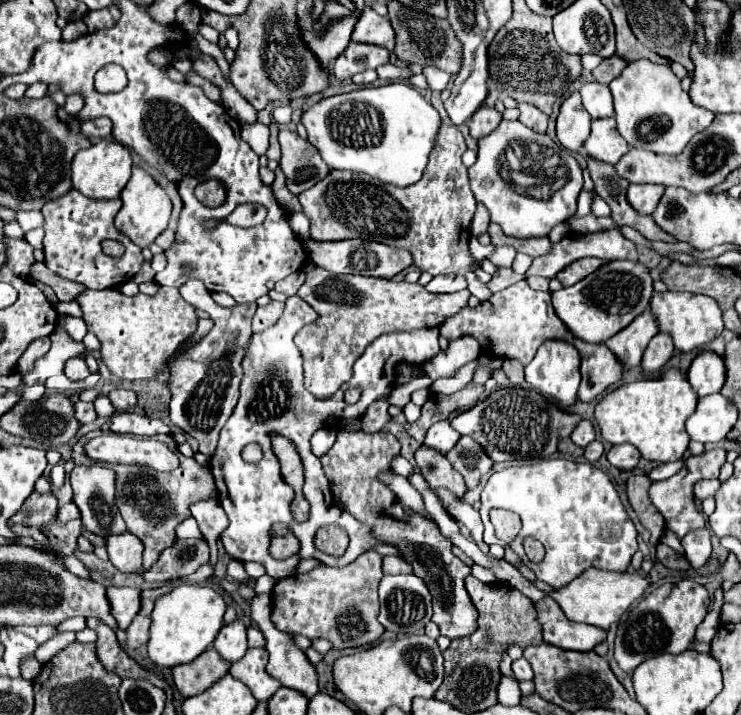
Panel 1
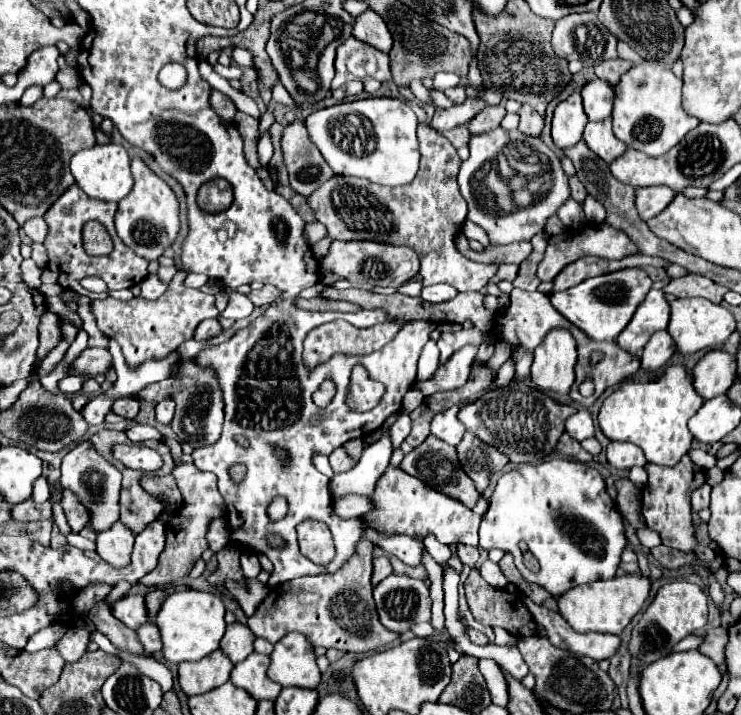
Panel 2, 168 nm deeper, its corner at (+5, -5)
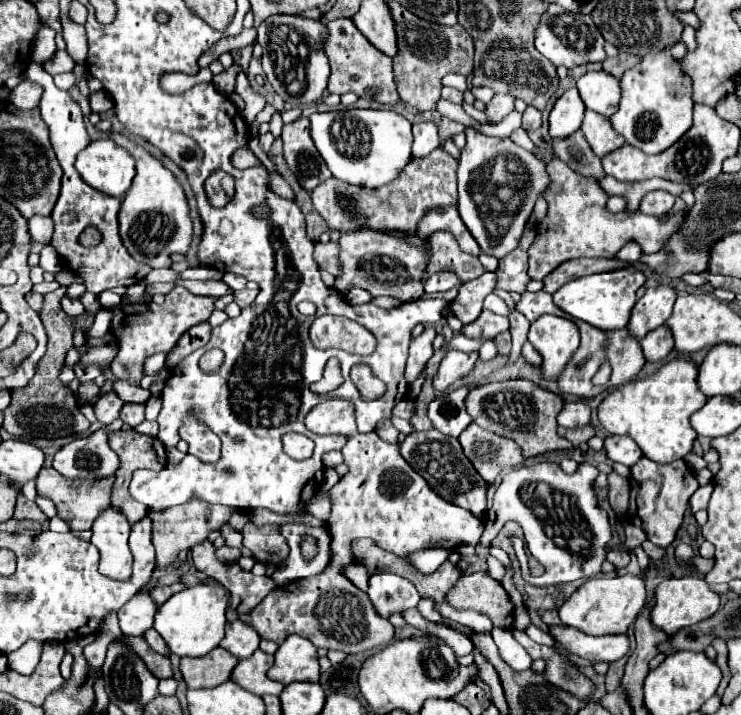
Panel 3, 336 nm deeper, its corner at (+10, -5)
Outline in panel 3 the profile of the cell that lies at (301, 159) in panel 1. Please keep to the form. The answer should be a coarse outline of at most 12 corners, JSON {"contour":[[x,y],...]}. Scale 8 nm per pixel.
{"contour":[[309,120],[283,126],[283,154],[299,184],[311,192],[331,178]]}

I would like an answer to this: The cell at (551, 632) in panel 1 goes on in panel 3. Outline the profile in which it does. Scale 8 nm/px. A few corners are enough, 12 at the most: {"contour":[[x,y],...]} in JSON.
{"contour":[[569,626],[549,634],[589,662],[615,662],[629,652],[625,634],[589,636]]}

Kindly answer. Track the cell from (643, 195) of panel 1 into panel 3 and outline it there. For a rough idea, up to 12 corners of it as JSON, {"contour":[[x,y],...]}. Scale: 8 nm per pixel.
{"contour":[[665,190],[643,196],[643,214],[663,216],[673,208],[675,198]]}

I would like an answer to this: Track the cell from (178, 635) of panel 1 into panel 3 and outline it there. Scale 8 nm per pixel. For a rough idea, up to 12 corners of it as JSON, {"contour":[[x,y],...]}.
{"contour":[[223,586],[173,594],[153,628],[171,654],[199,658],[225,634]]}

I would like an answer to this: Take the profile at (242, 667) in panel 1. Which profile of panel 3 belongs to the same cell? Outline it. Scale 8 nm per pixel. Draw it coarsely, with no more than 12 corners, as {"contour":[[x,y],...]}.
{"contour":[[255,650],[239,660],[231,680],[251,694],[279,696],[281,682],[267,678],[273,656]]}

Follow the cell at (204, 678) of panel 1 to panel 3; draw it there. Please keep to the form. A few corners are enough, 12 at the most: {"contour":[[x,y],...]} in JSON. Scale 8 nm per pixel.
{"contour":[[223,648],[181,658],[187,688],[229,680],[237,658]]}

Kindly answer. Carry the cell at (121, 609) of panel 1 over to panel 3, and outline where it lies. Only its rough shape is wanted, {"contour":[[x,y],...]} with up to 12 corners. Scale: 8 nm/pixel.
{"contour":[[147,592],[117,612],[123,634],[141,636],[153,626],[157,606]]}

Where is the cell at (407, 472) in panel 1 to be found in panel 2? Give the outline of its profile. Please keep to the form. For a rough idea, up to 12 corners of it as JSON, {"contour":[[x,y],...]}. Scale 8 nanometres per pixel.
{"contour":[[402,412],[390,428],[394,448],[410,434],[410,416]]}

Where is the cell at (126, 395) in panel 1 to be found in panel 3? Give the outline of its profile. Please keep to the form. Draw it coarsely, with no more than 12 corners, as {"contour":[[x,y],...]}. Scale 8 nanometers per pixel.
{"contour":[[123,404],[119,418],[135,428],[145,420],[145,404]]}

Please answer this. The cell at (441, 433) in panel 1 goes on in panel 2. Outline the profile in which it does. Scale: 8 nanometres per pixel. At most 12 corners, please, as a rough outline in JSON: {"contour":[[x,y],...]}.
{"contour":[[460,406],[432,418],[432,434],[452,446],[466,430],[458,420]]}

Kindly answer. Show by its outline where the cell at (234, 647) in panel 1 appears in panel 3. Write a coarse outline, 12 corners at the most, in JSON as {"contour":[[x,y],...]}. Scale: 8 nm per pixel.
{"contour":[[245,622],[227,624],[221,648],[237,660],[259,648],[259,634]]}

